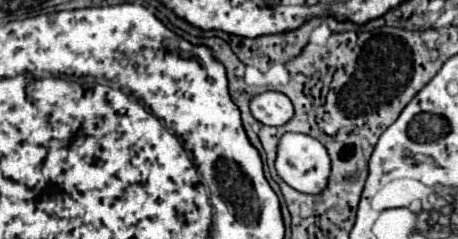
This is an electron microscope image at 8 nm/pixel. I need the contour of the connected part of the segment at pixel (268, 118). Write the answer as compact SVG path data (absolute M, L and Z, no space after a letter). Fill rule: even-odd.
M262 92L250 102L252 116L266 126L282 126L294 116L292 102L280 92Z

